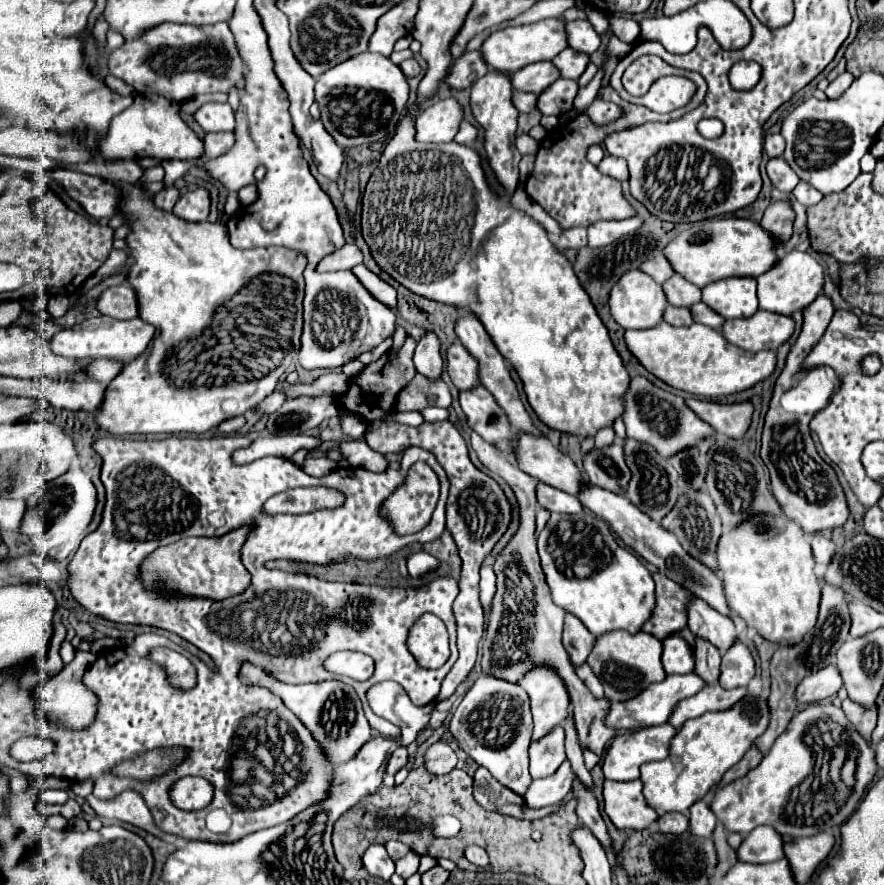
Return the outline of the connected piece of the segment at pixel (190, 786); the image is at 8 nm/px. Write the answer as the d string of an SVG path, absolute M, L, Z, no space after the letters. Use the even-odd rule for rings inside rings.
M186 776L172 786L170 798L182 810L198 810L210 804L212 784L198 776Z

